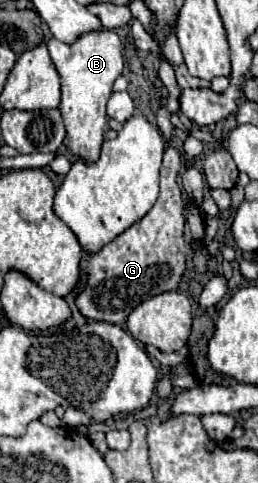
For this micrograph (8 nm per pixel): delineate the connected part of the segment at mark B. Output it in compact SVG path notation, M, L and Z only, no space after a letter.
M96 29L80 35L70 45L58 39L50 39L48 51L62 81L60 113L66 123L68 147L80 159L96 161L108 125L106 101L112 95L112 85L124 67L120 37L112 29Z

